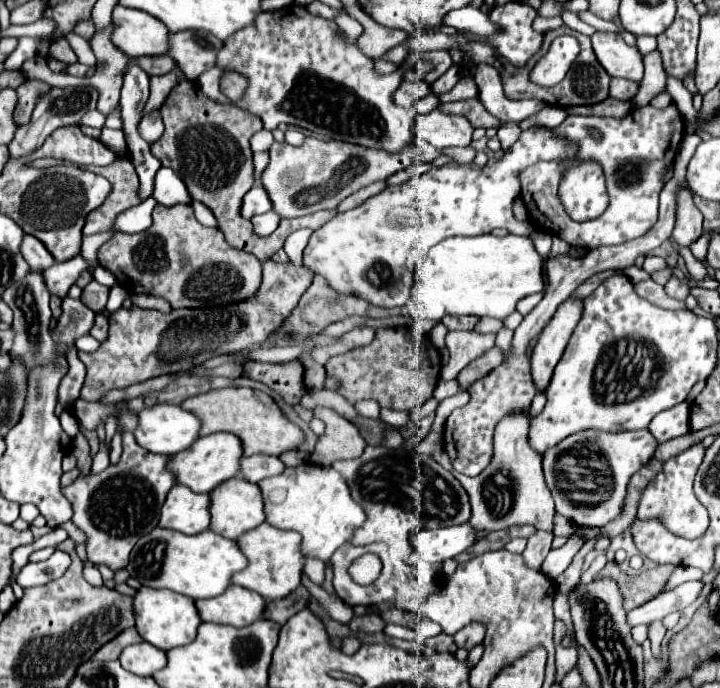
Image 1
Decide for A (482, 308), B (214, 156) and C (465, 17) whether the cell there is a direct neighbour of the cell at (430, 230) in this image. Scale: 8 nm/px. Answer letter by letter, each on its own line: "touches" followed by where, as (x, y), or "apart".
A: touches (451, 237)
B: touches (326, 222)
C: apart

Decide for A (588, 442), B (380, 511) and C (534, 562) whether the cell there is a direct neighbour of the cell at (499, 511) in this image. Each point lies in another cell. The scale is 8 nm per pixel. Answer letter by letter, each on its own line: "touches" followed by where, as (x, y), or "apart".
A: touches (546, 484)
B: touches (466, 491)
C: touches (544, 529)

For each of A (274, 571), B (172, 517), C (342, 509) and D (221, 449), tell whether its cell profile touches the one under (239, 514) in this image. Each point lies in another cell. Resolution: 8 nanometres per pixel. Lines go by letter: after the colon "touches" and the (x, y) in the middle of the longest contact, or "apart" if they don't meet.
A: touches (249, 530)
B: touches (209, 511)
C: touches (262, 501)
D: touches (222, 482)

